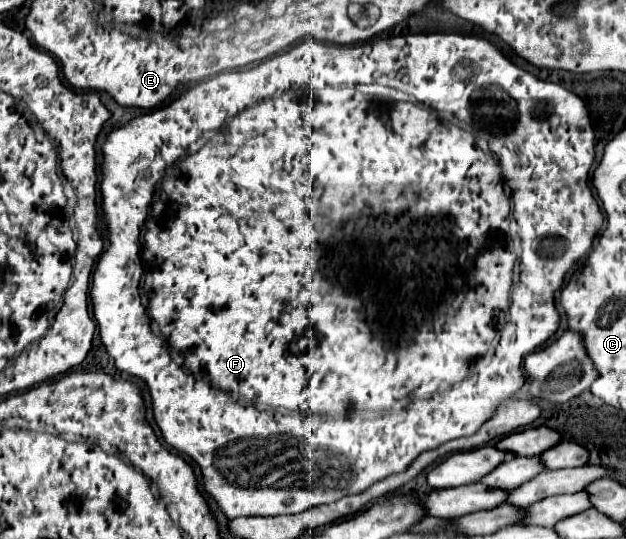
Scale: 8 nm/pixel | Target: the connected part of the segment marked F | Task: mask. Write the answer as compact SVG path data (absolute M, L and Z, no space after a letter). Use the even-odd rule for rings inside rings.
M404 34L404 36L386 36L386 38L374 38L374 40L370 40L370 42L364 42L364 44L352 44L352 46L324 46L324 44L320 44L320 42L316 42L316 40L314 40L314 38L306 38L306 40L304 40L304 42L302 42L302 44L298 44L298 46L294 46L294 48L290 48L290 50L288 50L288 52L282 52L282 54L276 54L276 56L272 56L272 58L268 58L268 60L256 60L256 62L250 62L250 64L246 64L246 66L240 66L240 68L234 68L234 70L224 70L224 72L218 72L218 74L214 74L214 78L208 78L208 80L204 80L204 82L201 82L201 80L196 80L196 82L194 82L194 83L197 83L197 82L198 82L198 84L192 84L192 86L190 86L190 88L188 88L188 90L186 90L186 92L182 92L182 94L180 94L180 96L178 96L178 98L174 98L174 100L172 100L172 102L168 102L168 104L164 104L164 106L162 106L162 108L156 108L156 110L152 110L152 112L148 112L148 114L142 114L142 116L136 116L136 118L132 118L132 120L130 120L130 122L128 122L128 124L124 124L124 126L120 126L120 128L116 128L116 130L112 130L112 132L110 132L110 134L108 134L108 138L106 138L106 142L104 142L104 144L102 144L102 184L100 184L100 192L102 192L102 214L100 214L100 218L102 218L102 222L104 222L104 226L106 226L106 230L108 230L108 240L110 240L110 246L108 246L108 248L106 248L106 250L104 250L104 252L102 252L102 254L100 254L100 258L98 258L98 264L96 264L96 270L94 270L94 274L92 274L92 290L90 290L90 298L92 298L92 304L94 304L94 318L96 318L96 322L98 322L98 326L100 326L100 332L102 332L102 334L100 334L100 338L102 338L102 344L104 344L104 346L106 346L106 352L108 352L108 354L110 354L110 356L112 356L112 358L114 358L114 364L116 364L116 368L118 368L118 370L122 370L122 372L128 372L128 374L136 374L136 376L140 376L140 378L142 378L142 380L144 380L144 382L146 382L146 384L148 384L148 388L150 388L150 394L152 394L152 402L154 402L154 416L156 416L156 424L158 424L158 426L160 426L160 430L162 430L162 436L164 436L164 440L166 440L166 442L168 442L168 444L170 444L170 446L172 446L172 448L176 448L176 450L178 450L178 452L182 452L182 454L184 454L184 456L190 456L190 458L192 458L192 460L194 460L194 462L196 462L196 464L198 464L198 466L200 466L200 470L202 470L202 476L204 476L204 488L206 488L206 492L208 492L208 494L210 494L210 496L212 496L212 498L214 498L214 500L216 500L216 502L218 502L218 506L220 506L220 508L222 508L222 512L224 512L224 514L226 514L226 516L228 516L228 518L230 518L230 520L232 520L232 518L238 518L238 516L278 516L278 514L300 514L300 512L302 512L302 510L308 510L308 508L312 508L312 506L322 506L322 504L330 504L330 502L336 502L336 500L340 500L340 498L344 498L344 496L352 496L352 494L362 494L362 492L364 492L364 490L368 490L368 488L370 488L370 486L372 486L372 484L376 484L376 482L380 482L380 480L384 480L384 478L388 478L388 476L392 476L392 474L398 474L398 472L404 472L404 470L406 470L406 466L410 466L410 462L414 462L414 460L416 460L416 458L418 458L418 456L420 456L420 454L422 454L422 452L426 452L426 450L434 450L434 448L438 448L438 446L442 446L442 444L446 444L446 442L450 442L450 440L454 440L454 438L462 438L462 436L472 436L472 434L476 434L476 432L478 432L478 430L480 430L480 428L482 428L482 424L484 424L484 422L488 422L488 420L490 420L490 418L492 418L492 416L494 416L494 412L496 412L496 408L498 408L498 406L500 406L500 404L502 404L502 402L504 402L504 400L508 400L508 398L510 398L510 396L514 396L514 392L518 392L518 390L520 390L520 388L522 388L522 386L524 386L524 384L526 384L526 380L528 380L528 376L526 376L526 372L524 372L524 358L526 358L526 356L528 356L528 354L530 354L530 352L534 352L534 350L536 350L536 348L538 348L538 346L542 346L542 344L544 344L544 342L546 342L546 340L548 340L548 338L550 338L550 336L554 336L554 334L556 334L556 330L558 330L558 328L560 328L560 312L558 312L558 310L556 310L556 304L554 304L554 292L556 292L556 290L560 290L560 288L562 288L562 284L564 284L564 276L566 276L566 272L568 272L568 270L570 270L570 268L572 268L572 266L574 266L574 264L576 264L576 262L578 262L578 260L580 260L580 258L582 258L582 256L584 256L584 254L586 254L586 252L588 252L588 250L590 250L590 246L592 246L592 242L594 242L594 238L596 238L596 234L598 234L598 230L600 230L600 226L602 226L602 220L604 220L604 218L602 218L602 212L600 212L600 206L598 206L598 202L596 202L596 200L594 200L594 196L592 196L592 192L590 192L590 188L588 188L588 170L590 170L590 166L592 166L592 162L594 162L594 146L592 146L592 138L594 138L594 130L592 130L592 122L590 122L590 116L588 116L588 110L586 110L586 106L584 106L584 102L582 102L582 98L580 98L580 96L576 96L576 94L572 94L572 92L568 92L568 90L566 90L566 88L562 88L562 86L560 86L560 84L552 84L552 82L544 82L544 80L538 80L538 78L536 78L536 76L532 76L532 74L530 74L530 72L526 72L526 70L522 70L522 68L518 68L518 66L514 66L514 64L512 64L512 62L510 62L510 60L508 60L508 58L504 58L504 56L502 56L502 52L500 52L500 50L498 50L498 48L496 48L496 46L492 46L492 44L490 44L490 42L489 42L489 41L488 41L488 40L487 40L487 39L486 39L486 40L485 40L485 38L483 38L483 37L476 37L476 36L472 36L472 35L470 35L470 36L468 36L468 37L464 37L464 36L468 36L468 35L462 35L462 34ZM350 82L370 82L370 84L372 84L372 82L386 82L386 86L392 86L392 88L396 88L396 90L402 90L402 92L406 92L406 94L410 94L410 96L414 96L414 98L416 98L416 100L418 100L418 102L420 102L420 104L424 104L424 106L418 106L418 104L414 104L414 102L394 102L394 100L392 100L392 102L380 102L380 100L374 100L374 98L370 98L370 96L364 96L364 94L360 94L360 92L356 92L356 90L350 90L350 88L326 88L326 90L320 90L320 88L324 88L324 86L350 86ZM258 100L262 100L262 101L261 101L261 102L259 102L259 103L257 103L257 104L256 104L256 106L255 106L255 107L252 107L252 108L248 108L248 109L257 109L257 114L251 114L251 113L248 113L248 112L249 112L249 110L245 110L245 111L243 111L243 112L240 112L240 114L238 114L238 110L242 110L242 108L246 108L246 106L252 106L252 104L254 104L254 102L258 102ZM436 110L444 110L444 112L450 112L450 114L454 114L454 116L456 116L456 118L462 118L462 120L464 120L464 122L468 122L468 120L470 120L470 116L471 116L471 112L474 112L474 110L476 110L476 112L474 112L474 114L476 114L476 120L478 120L478 122L470 122L470 124L464 124L464 122L450 122L450 120L448 120L448 118L450 118L450 116L446 116L446 114L438 114L438 112L436 112ZM206 130L214 130L214 132L212 132L212 136L210 136L210 138L208 138L208 140L206 140L206 142L204 142L204 144L202 144L202 146L200 146L200 148L198 148L198 150L196 150L196 152L194 152L194 154L188 154L188 148L190 148L190 146L196 146L196 142L198 142L198 140L200 140L200 138L202 138L202 136L204 136L204 132L206 132ZM474 130L480 130L480 134L482 134L482 132L488 132L488 134L482 134L482 136L486 136L486 142L488 142L488 146L490 146L490 148L492 148L492 146L494 146L494 136L496 136L496 132L498 132L498 134L502 134L502 130L504 130L504 132L506 132L506 134L510 134L510 140L506 140L506 150L510 150L510 152L516 152L516 156L514 156L514 158L512 158L512 164L518 164L518 204L516 204L516 208L514 208L514 216L516 216L516 220L518 220L518 226L520 226L520 238L522 238L522 248L524 248L524 254L522 254L522 256L520 256L520 262L518 262L518 266L516 266L516 260L518 260L518 254L516 254L516 250L514 250L514 244L510 244L510 200L508 200L508 196L506 196L506 194L504 194L504 178L502 178L502 170L500 170L500 168L502 168L502 166L500 166L500 160L498 160L498 156L494 156L494 154L488 154L488 152L486 152L486 154L484 154L484 150L482 150L482 148L480 148L480 146L478 146L478 142L476 142L476 132L474 132ZM178 154L188 154L188 156L184 156L184 160L182 160L182 162L180 162L180 164L178 164L178 202L170 202L170 194L166 194L166 190L162 190L162 180L160 180L160 184L158 184L158 186L156 186L156 182L158 182L158 178L162 178L162 170L166 170L166 166L170 166L170 162L178 162ZM138 250L142 250L142 262L144 262L144 280L142 280L142 294L144 294L144 296L146 296L146 298L148 298L148 302L146 302L146 310L148 310L148 316L150 316L150 318L152 318L152 320L154 320L154 322L156 322L156 324L158 324L158 328L160 328L160 336L162 336L162 338L154 338L154 334L152 334L152 330L150 330L150 322L146 322L146 310L142 310L142 302L140 302L140 298L138 298L138 282L140 282L140 276L142 276L142 262L138 262ZM166 344L168 344L168 346L170 346L170 348L172 348L172 352L176 352L176 354L180 354L180 356L182 356L182 358L184 358L184 362L182 362L182 366L180 366L180 365L178 365L178 364L177 364L177 363L175 363L175 362L174 362L174 361L173 361L173 359L172 359L172 356L171 356L171 352L170 352L170 350L169 350L169 349L168 349L168 347L167 347L167 345L166 345ZM492 348L494 348L494 356L492 356L492 360L488 360L488 362L482 362L482 364L476 364L476 362L478 362L478 360L480 360L480 358L482 358L482 356L484 356L484 354L486 354L486 352L488 352L488 350L492 350ZM190 374L194 374L194 376L200 376L200 378L204 378L204 380L206 380L206 382L208 382L208 384L210 384L210 386L214 386L214 388L218 388L218 390L222 390L222 392L226 392L226 394L218 394L218 390L210 390L210 386L206 386L206 382L194 382L194 378L190 378ZM290 434L294 434L294 442L298 442L298 446L302 446L302 450L298 450L298 446L294 446L294 450L290 450ZM302 482L306 482L306 486L310 486L310 490L290 490L290 486L302 486Z

